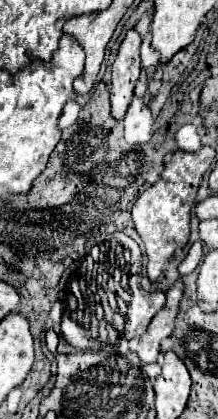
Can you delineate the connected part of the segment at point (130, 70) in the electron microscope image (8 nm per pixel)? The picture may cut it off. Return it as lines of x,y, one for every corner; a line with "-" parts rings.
132,29
126,33
118,55
112,63
112,87
110,87
110,115
120,121
132,101
134,85
140,77
140,35

